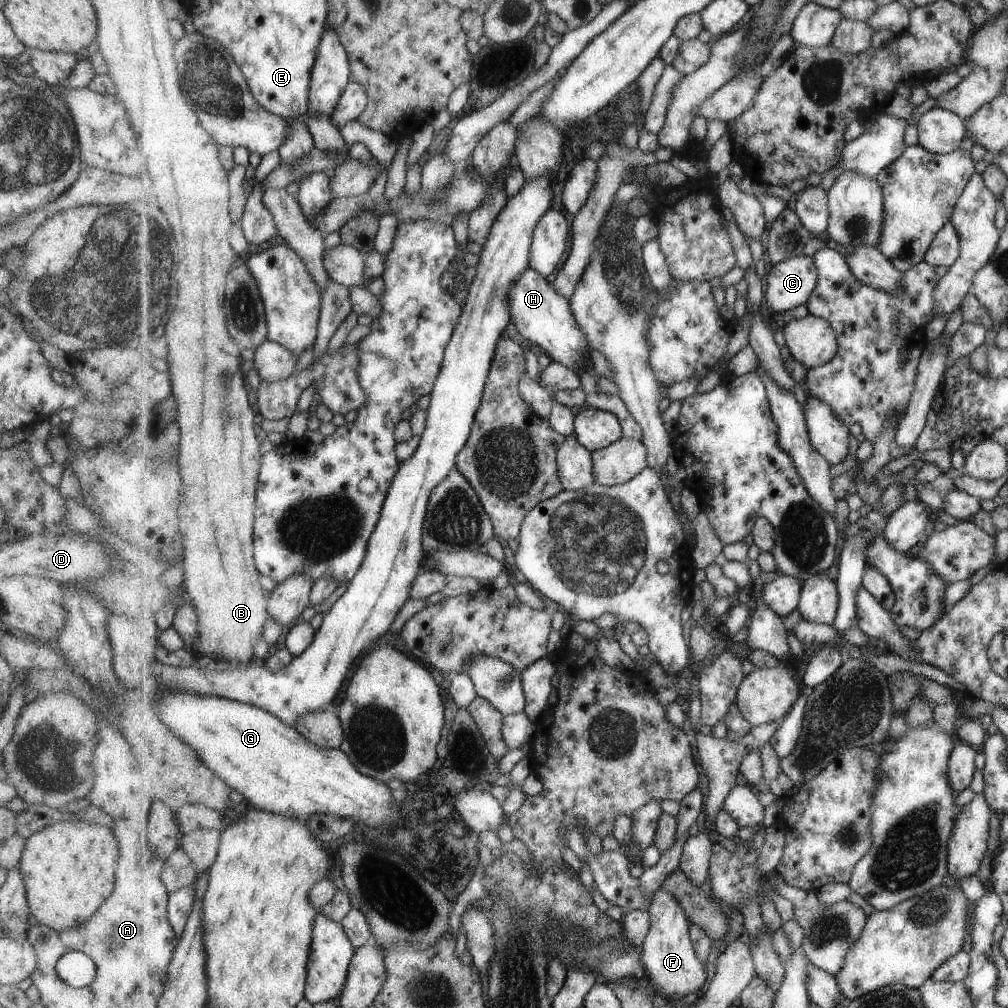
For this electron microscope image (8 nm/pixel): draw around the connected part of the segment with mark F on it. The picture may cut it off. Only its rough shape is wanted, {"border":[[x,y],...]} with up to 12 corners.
{"border":[[656,891],[641,947],[650,983],[665,997],[709,978],[690,920],[671,891]]}

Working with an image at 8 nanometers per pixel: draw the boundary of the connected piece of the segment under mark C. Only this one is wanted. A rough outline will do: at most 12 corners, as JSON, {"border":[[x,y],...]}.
{"border":[[793,256],[767,274],[776,313],[804,306],[817,288],[812,256]]}

